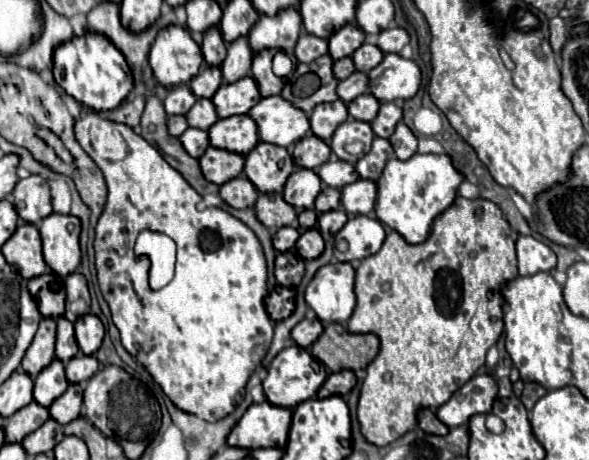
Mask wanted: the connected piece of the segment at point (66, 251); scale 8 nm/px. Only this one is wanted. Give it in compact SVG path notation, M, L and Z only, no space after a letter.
M52 212L38 222L44 260L50 270L62 278L76 272L80 264L80 218Z

